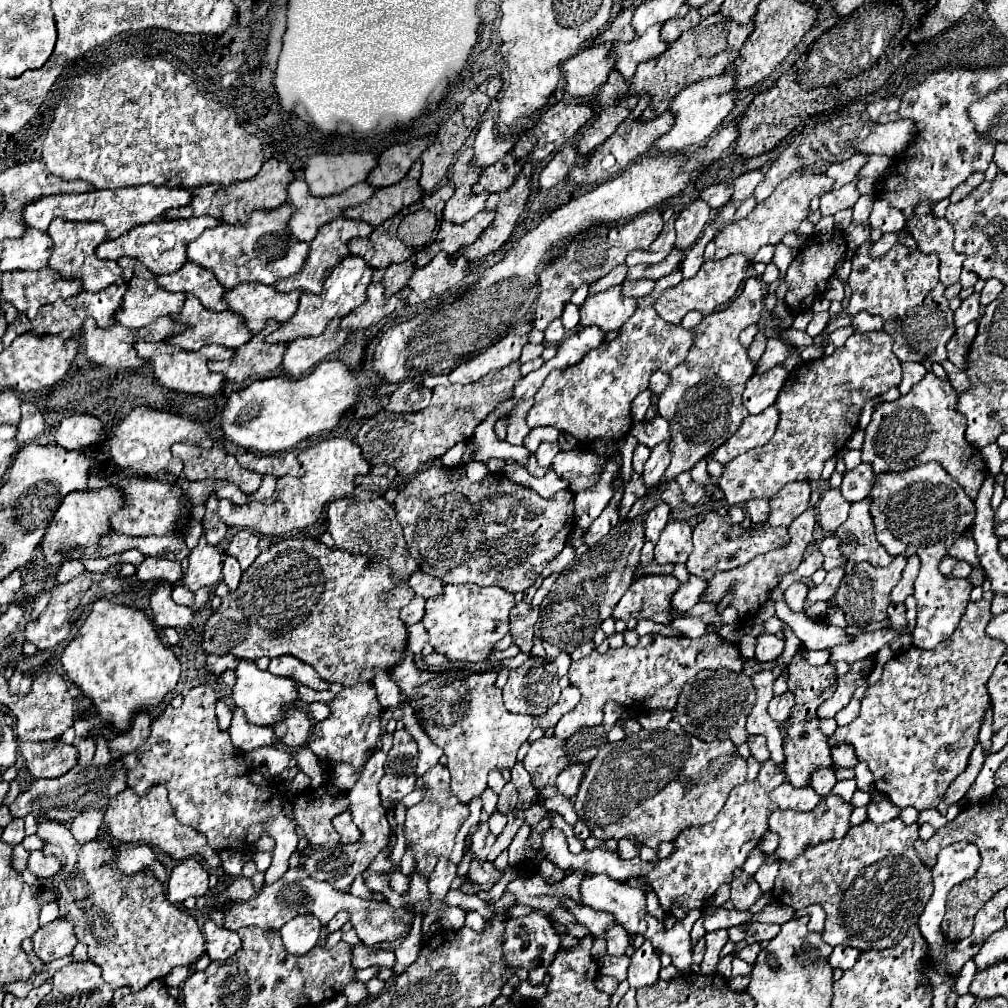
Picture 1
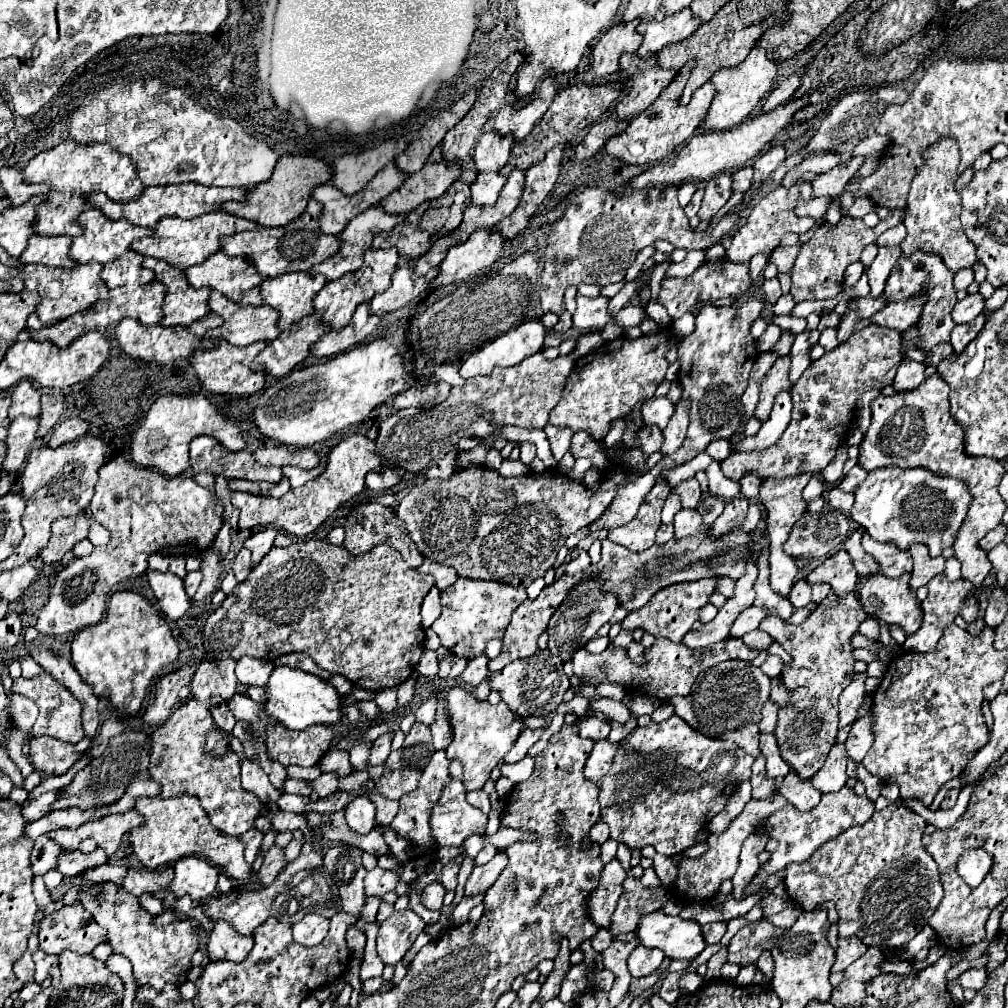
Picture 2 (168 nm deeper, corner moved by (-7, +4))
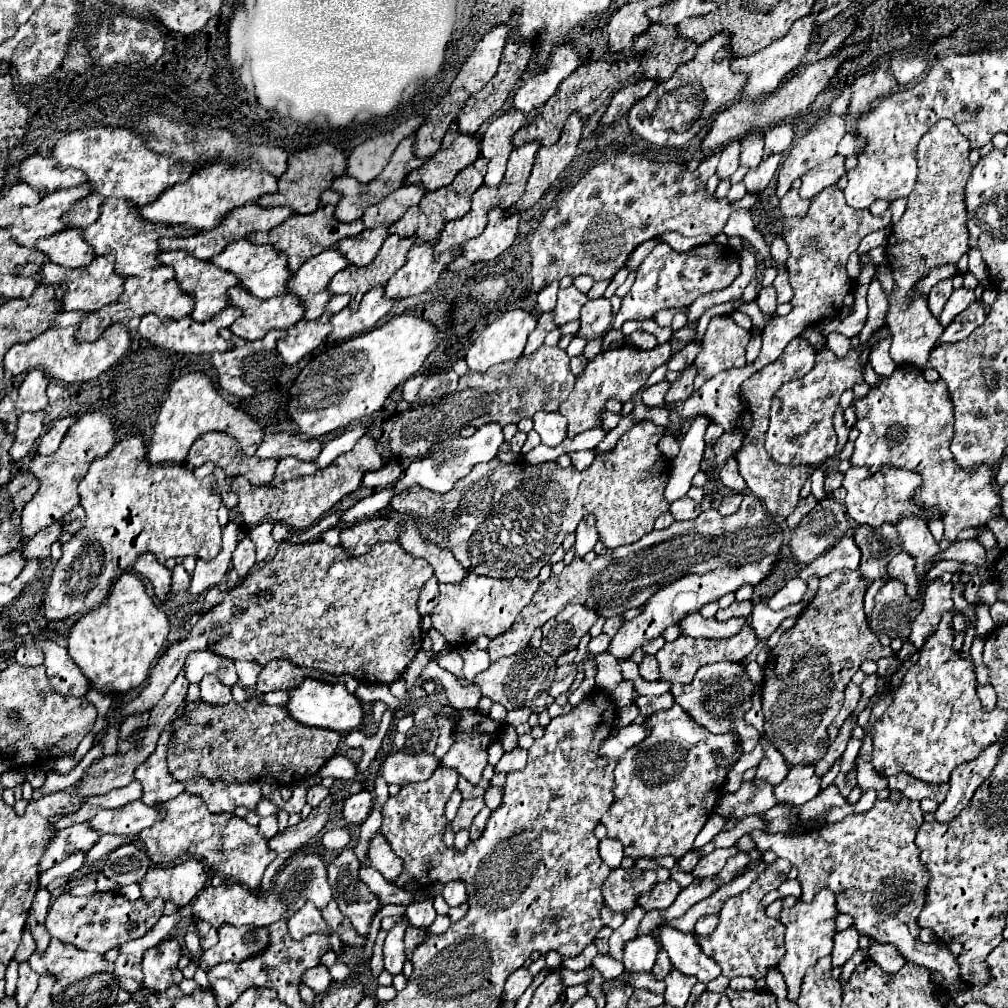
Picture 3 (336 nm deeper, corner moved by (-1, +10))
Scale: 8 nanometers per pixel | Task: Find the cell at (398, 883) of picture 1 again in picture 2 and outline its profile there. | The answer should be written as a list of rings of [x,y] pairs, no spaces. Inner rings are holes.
[[[434,881],[434,883],[424,887],[424,891],[422,891],[422,905],[428,907],[428,909],[438,909],[440,911],[444,895],[446,895],[446,887],[442,883]]]

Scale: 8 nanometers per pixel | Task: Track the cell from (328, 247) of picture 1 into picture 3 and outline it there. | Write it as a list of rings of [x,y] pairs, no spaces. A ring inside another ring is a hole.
[[[404,185],[404,187],[400,187],[396,193],[390,193],[388,197],[384,197],[384,201],[380,201],[378,205],[368,207],[368,211],[364,213],[362,221],[364,221],[366,229],[364,229],[360,235],[342,239],[342,241],[336,245],[336,249],[340,249],[340,251],[350,259],[350,263],[354,263],[354,265],[368,265],[368,263],[378,255],[384,239],[388,237],[388,227],[390,227],[392,223],[396,223],[396,221],[404,215],[404,211],[406,211],[408,207],[418,205],[424,195],[426,195],[426,189],[420,187],[420,185]]]

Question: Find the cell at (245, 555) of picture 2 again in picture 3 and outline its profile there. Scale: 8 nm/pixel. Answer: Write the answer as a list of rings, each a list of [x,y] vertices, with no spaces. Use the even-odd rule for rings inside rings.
[[[244,537],[238,543],[238,547],[234,551],[234,557],[232,557],[232,563],[234,563],[234,569],[238,571],[240,577],[244,577],[252,569],[252,565],[256,563],[256,547],[248,537]]]

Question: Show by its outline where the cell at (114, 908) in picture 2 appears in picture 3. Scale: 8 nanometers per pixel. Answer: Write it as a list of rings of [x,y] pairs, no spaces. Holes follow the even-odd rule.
[[[166,939],[160,947],[146,951],[142,969],[144,969],[144,989],[158,995],[168,987],[179,985],[183,974],[176,963],[180,959],[180,945],[176,939]]]

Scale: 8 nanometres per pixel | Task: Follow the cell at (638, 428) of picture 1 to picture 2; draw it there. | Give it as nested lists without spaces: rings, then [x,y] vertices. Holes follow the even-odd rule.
[[[666,397],[660,399],[650,399],[642,405],[640,417],[646,427],[658,427],[660,431],[668,425],[670,417],[674,415],[674,403]]]

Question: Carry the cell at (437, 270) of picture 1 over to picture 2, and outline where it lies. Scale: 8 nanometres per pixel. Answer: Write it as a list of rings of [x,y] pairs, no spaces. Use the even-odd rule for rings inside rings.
[[[490,229],[476,231],[468,241],[450,247],[446,259],[438,265],[438,275],[432,281],[434,287],[450,285],[468,279],[484,267],[490,267],[502,249],[502,237]]]

